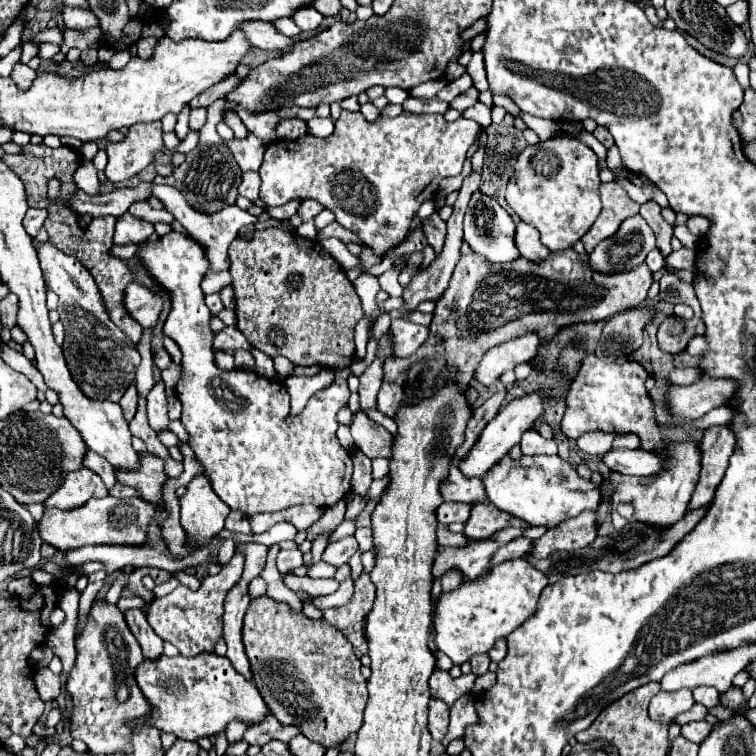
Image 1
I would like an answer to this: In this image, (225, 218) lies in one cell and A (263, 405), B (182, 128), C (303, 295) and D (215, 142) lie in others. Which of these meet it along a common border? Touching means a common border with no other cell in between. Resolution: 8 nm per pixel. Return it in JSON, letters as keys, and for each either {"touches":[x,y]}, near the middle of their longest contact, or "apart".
{"A":{"touches":[201,248]},"B":"apart","C":{"touches":[228,254]},"D":{"touches":[188,202]}}

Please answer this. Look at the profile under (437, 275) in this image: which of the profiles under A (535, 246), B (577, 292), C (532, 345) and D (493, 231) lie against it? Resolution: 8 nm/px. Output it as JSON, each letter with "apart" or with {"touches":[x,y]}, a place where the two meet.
{"A":"apart","B":{"touches":[452,272]},"C":"apart","D":{"touches":[463,216]}}

